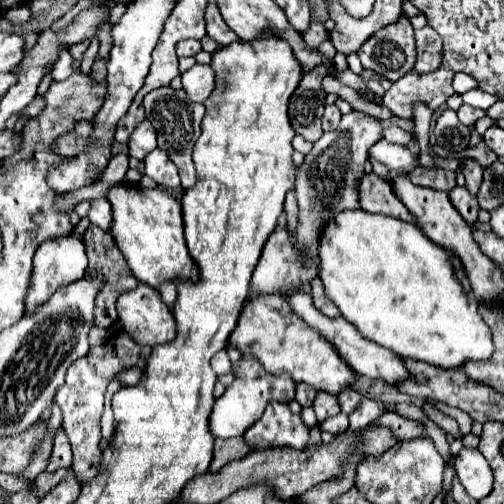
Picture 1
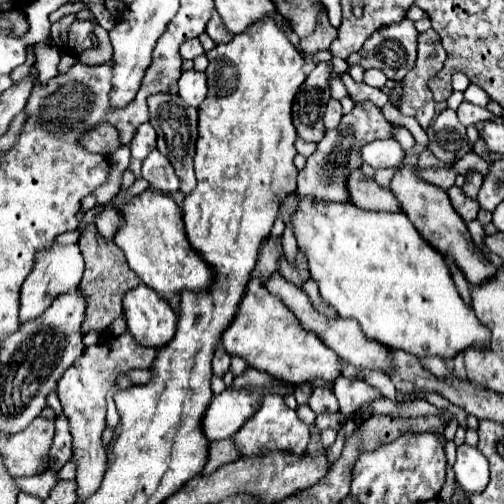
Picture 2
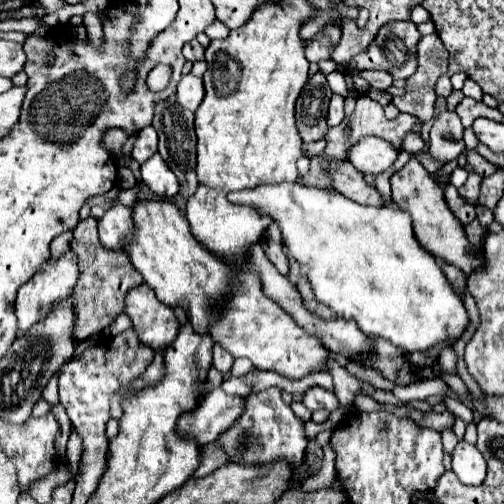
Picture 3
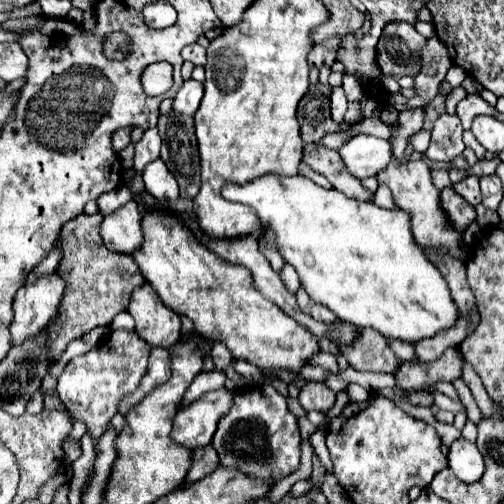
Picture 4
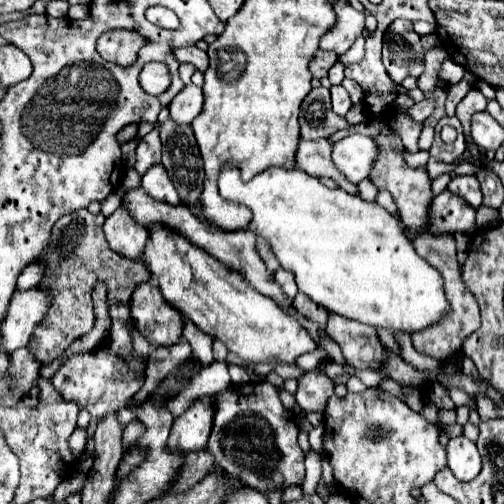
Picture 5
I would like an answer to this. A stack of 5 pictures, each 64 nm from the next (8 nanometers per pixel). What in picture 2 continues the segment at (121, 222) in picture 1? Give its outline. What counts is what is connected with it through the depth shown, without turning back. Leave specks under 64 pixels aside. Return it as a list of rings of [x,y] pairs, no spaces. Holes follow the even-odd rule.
[[[146,190],[140,196],[134,196],[126,204],[116,206],[122,214],[122,226],[118,228],[114,242],[124,252],[128,266],[140,276],[140,280],[154,288],[164,300],[172,294],[180,294],[182,290],[202,292],[208,290],[214,272],[208,270],[208,264],[198,258],[198,254],[190,248],[180,206],[162,192]]]

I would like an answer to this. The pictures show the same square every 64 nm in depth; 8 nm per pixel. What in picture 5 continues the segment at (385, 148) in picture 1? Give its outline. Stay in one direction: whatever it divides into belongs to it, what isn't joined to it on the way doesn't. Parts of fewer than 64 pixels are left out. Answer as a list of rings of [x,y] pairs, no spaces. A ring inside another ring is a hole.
[[[354,134],[348,136],[332,146],[334,154],[332,160],[340,172],[348,176],[352,182],[366,180],[370,176],[370,170],[378,158],[378,144],[372,136],[362,136]]]

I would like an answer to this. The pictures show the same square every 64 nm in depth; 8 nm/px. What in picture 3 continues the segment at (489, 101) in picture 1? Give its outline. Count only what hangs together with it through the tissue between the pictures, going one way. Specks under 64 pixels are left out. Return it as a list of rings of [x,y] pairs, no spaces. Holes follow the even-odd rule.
[[[467,78],[464,82],[464,86],[462,88],[462,92],[465,96],[471,97],[476,101],[482,101],[483,91],[476,82]]]

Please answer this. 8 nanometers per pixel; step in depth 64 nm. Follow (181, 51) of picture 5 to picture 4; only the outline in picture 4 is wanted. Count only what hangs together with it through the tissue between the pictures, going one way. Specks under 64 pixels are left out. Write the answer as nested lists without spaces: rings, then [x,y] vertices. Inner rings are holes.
[[[196,42],[194,44],[188,44],[182,50],[182,56],[184,56],[184,60],[190,60],[194,64],[200,64],[200,66],[206,64],[206,50],[200,44],[196,44]]]

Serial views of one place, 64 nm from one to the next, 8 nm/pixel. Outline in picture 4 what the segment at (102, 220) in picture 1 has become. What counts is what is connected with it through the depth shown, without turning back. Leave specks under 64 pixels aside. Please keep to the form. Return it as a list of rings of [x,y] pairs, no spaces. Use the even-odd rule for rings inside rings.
[[[134,200],[120,206],[112,214],[104,216],[100,226],[100,236],[104,246],[112,252],[132,254],[142,244],[140,220],[142,220],[142,212]]]

